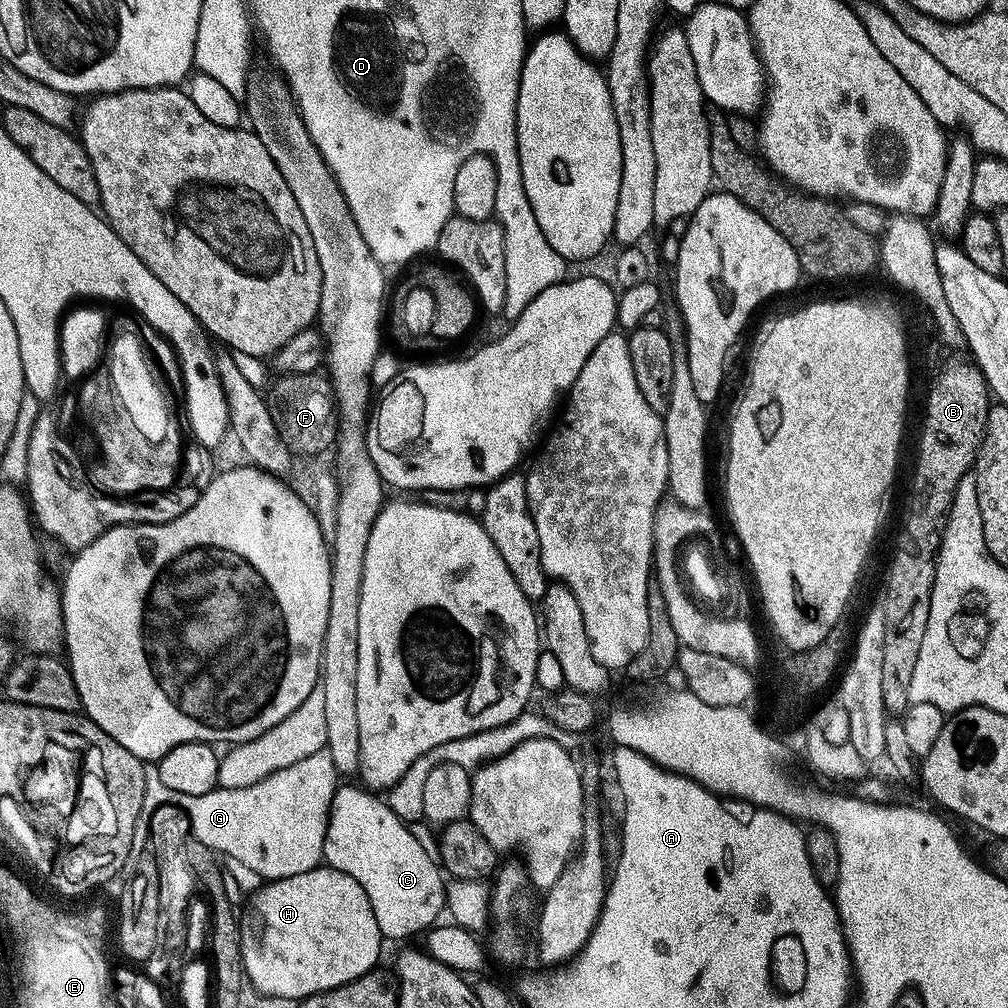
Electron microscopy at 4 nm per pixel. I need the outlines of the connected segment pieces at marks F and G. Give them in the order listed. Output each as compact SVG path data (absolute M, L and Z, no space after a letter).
M290 372L279 377L281 380L276 385L273 383L272 396L270 395L270 407L272 416L276 420L276 426L280 436L286 442L286 446L297 457L320 456L324 451L331 449L334 444L334 397L332 385L327 375L315 372Z
M323 750L300 762L294 762L294 766L286 766L285 769L262 778L262 782L254 782L254 786L242 786L238 790L217 786L201 796L187 796L170 790L170 786L162 786L162 778L155 767L148 766L144 769L146 798L142 798L142 813L145 817L150 816L157 809L156 804L161 804L161 801L180 801L180 806L184 804L183 810L189 815L191 835L195 839L201 840L217 854L238 858L243 865L256 870L265 881L281 880L302 874L321 863L333 793L333 789L328 788L328 772L330 773L330 761L327 751Z

